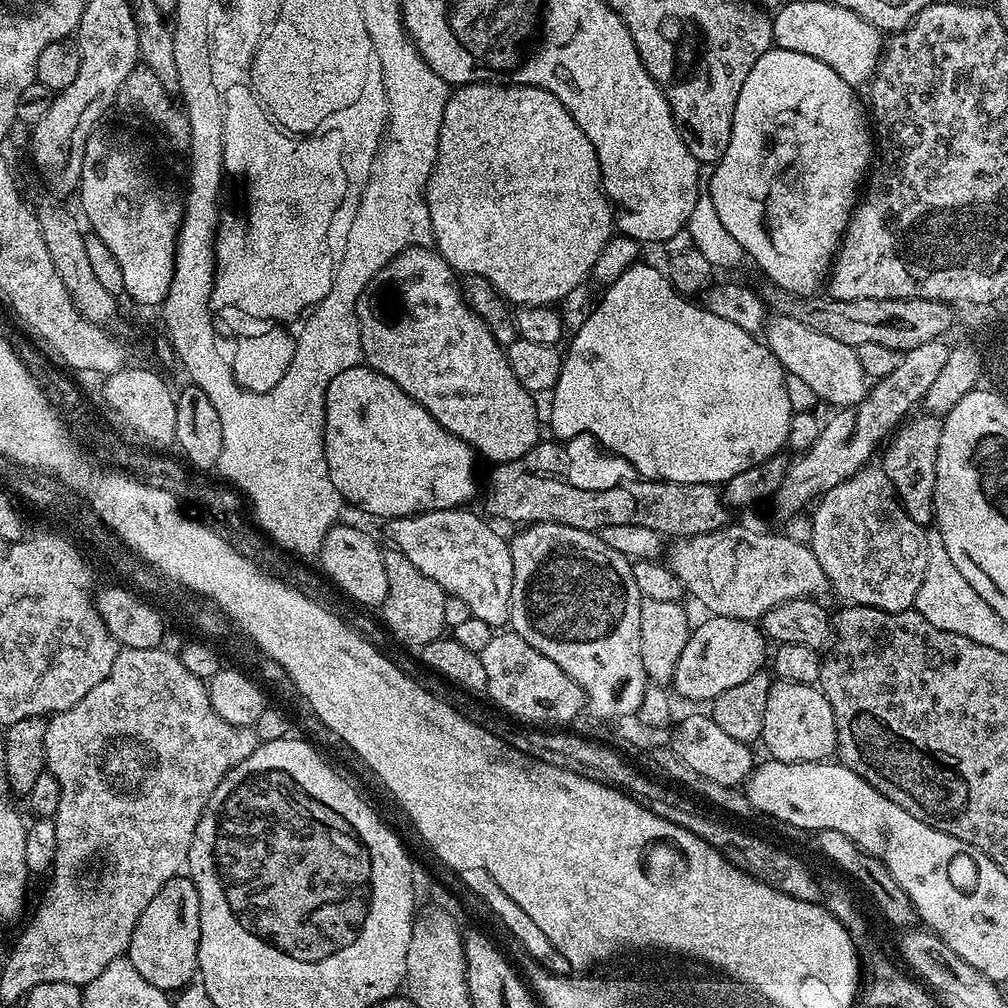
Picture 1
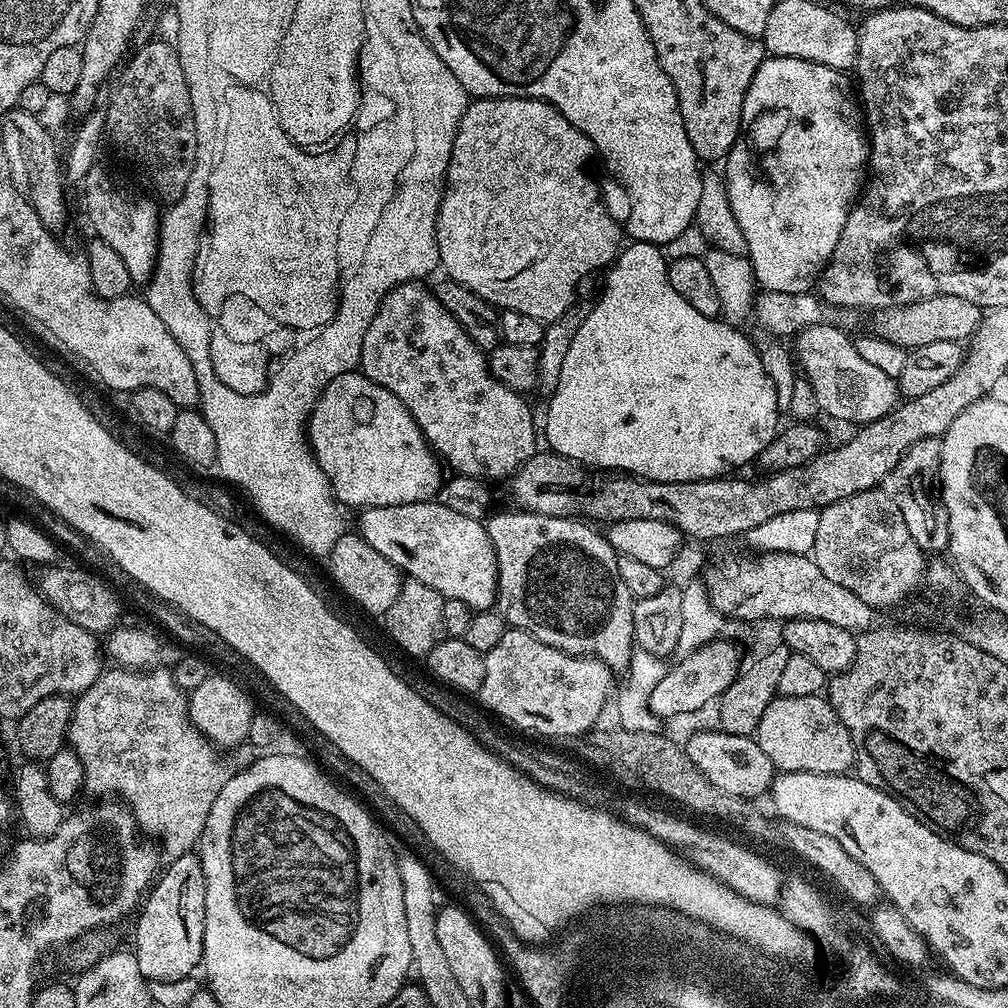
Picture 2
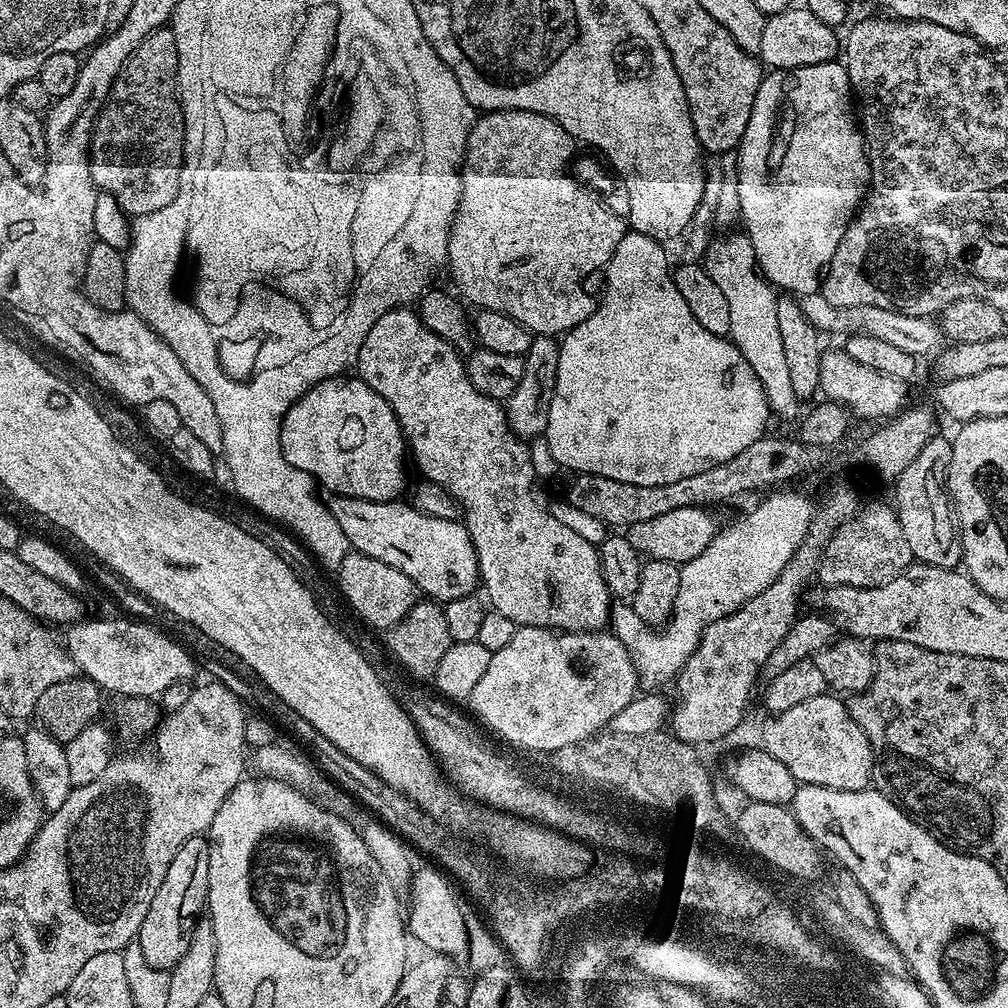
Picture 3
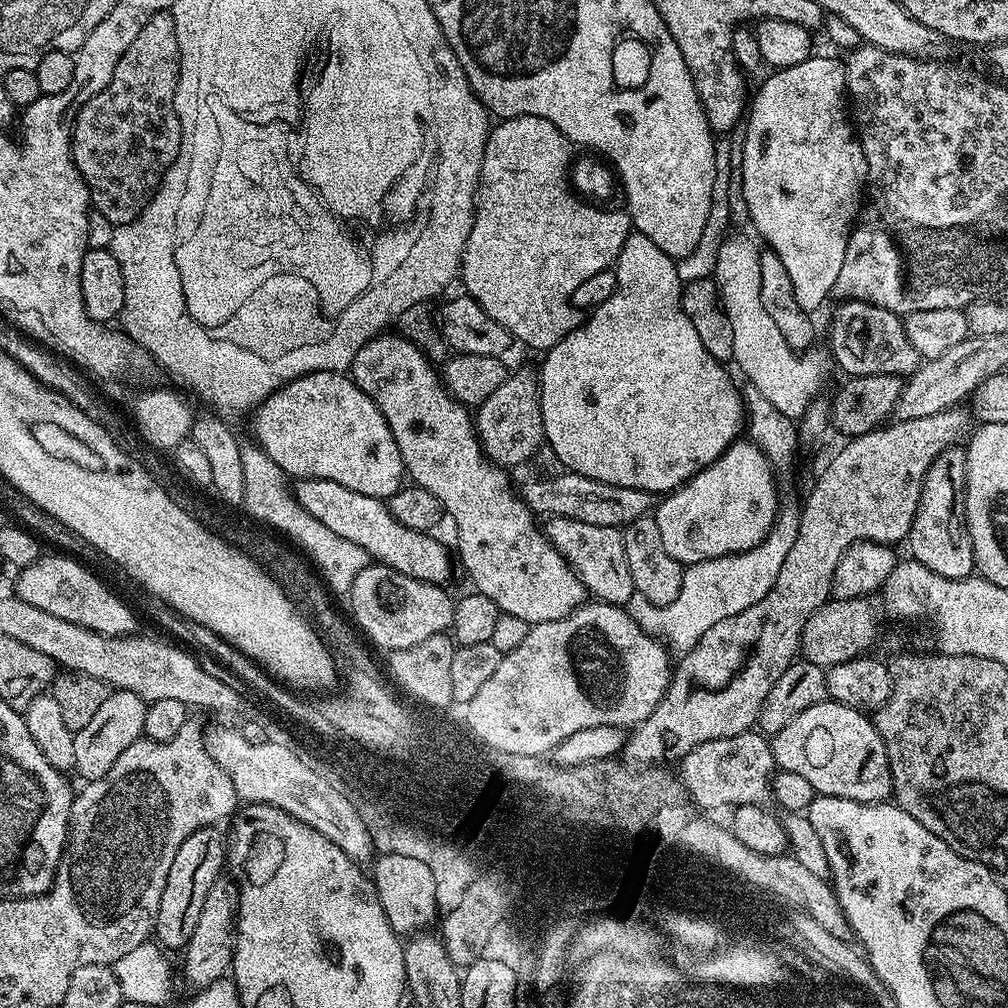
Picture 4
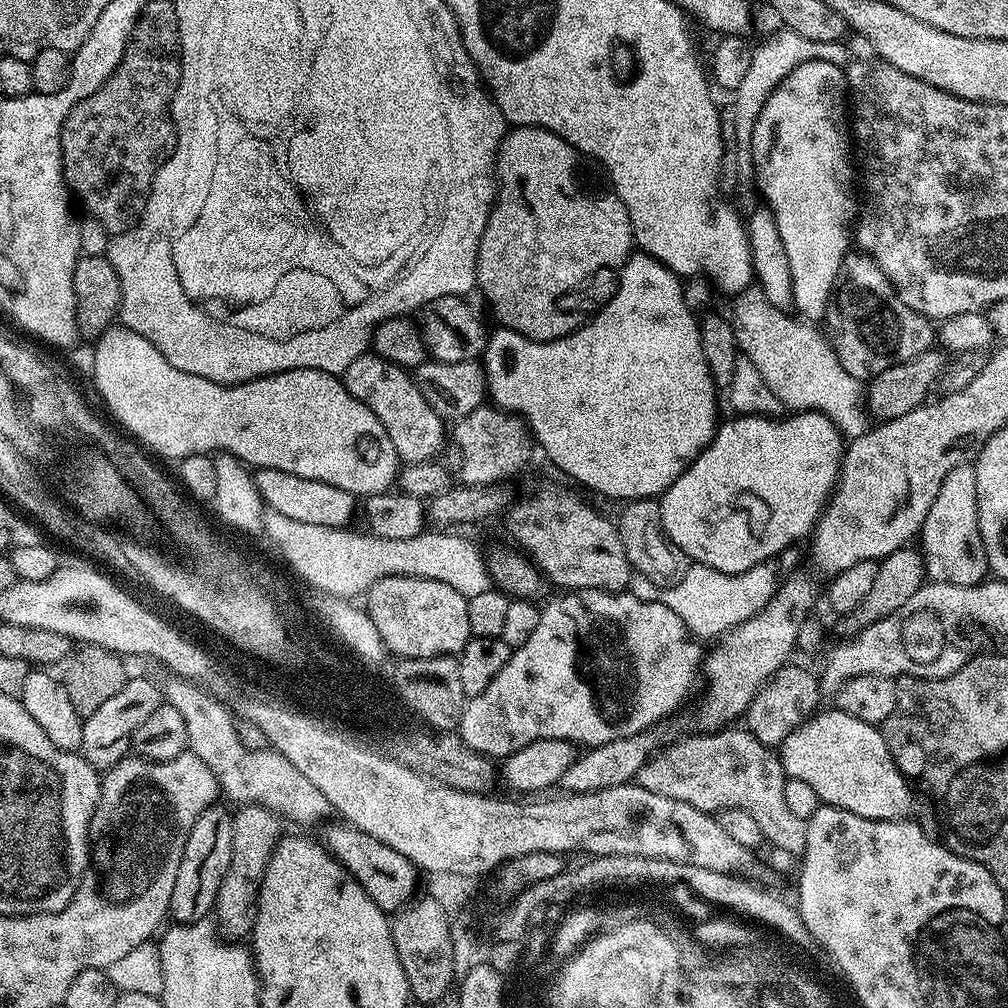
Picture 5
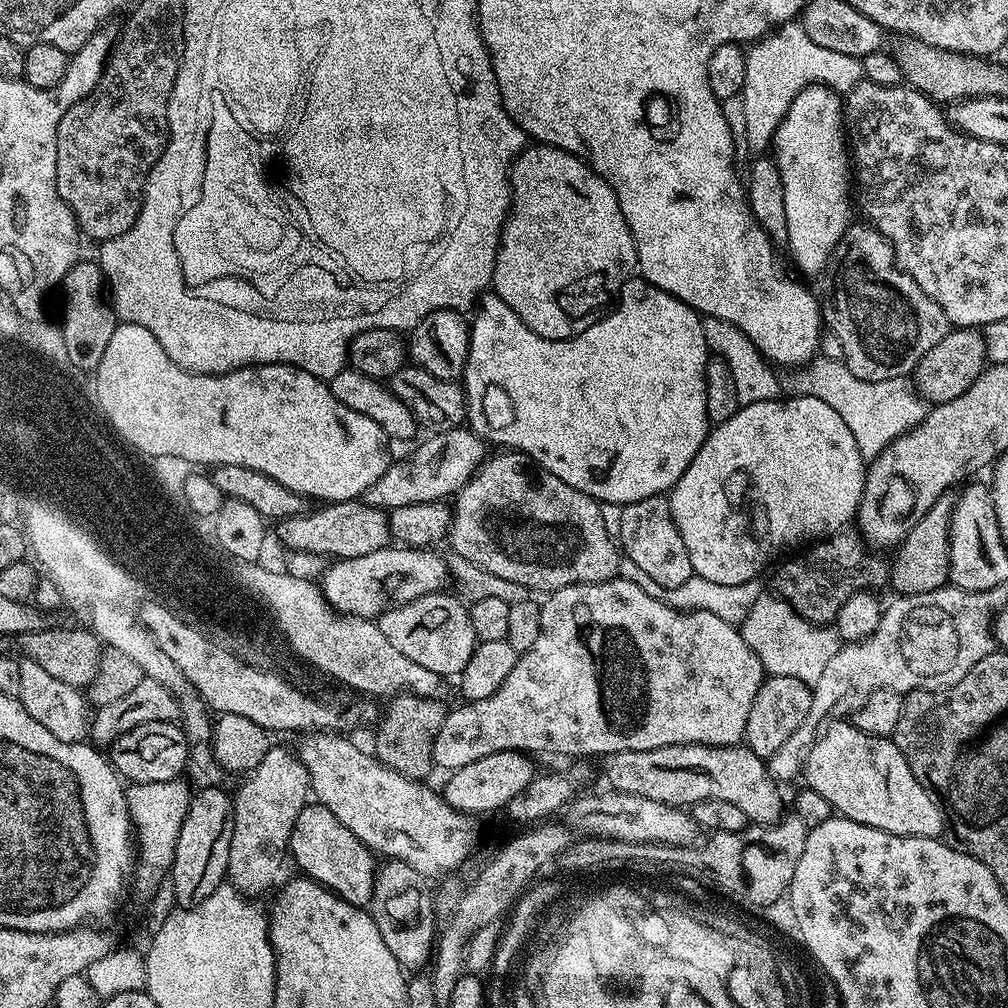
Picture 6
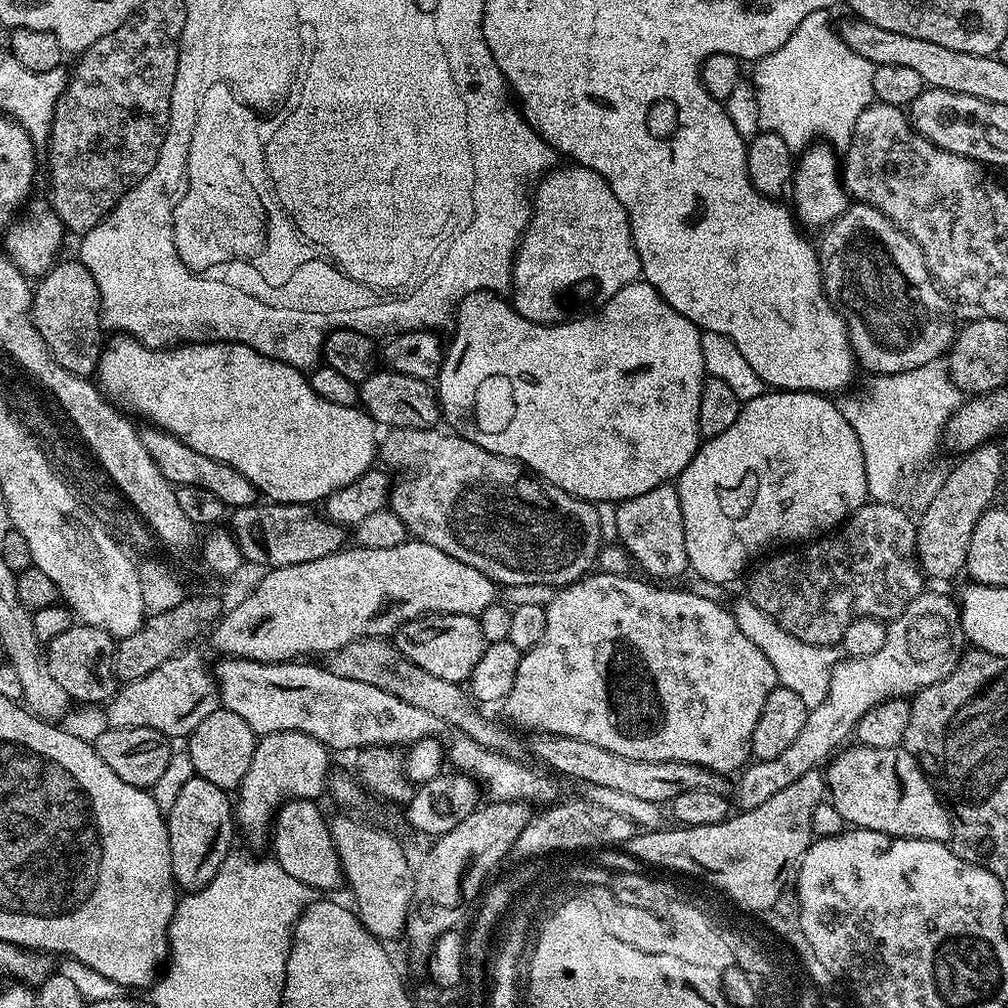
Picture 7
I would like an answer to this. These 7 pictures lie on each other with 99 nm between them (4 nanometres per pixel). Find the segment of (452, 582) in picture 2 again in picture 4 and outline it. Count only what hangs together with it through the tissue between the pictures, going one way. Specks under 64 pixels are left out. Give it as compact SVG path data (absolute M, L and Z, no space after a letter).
M297 479L294 495L308 514L314 514L314 518L326 526L326 530L334 530L334 534L338 534L338 538L346 538L346 542L354 542L354 546L360 546L368 552L373 561L427 584L444 586L449 583L447 580L452 576L452 560L443 542L435 540L435 535L410 530L399 524L390 514L385 501L346 490L346 486L329 480Z

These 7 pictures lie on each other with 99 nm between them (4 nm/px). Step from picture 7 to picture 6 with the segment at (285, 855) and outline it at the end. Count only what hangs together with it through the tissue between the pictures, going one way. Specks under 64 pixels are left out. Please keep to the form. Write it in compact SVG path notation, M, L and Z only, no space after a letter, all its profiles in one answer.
M319 802L304 805L294 822L294 830L288 843L291 863L301 868L309 880L317 880L323 888L341 896L356 908L364 908L372 903L372 885L376 882L377 857L372 849L362 843L357 836L350 834L330 810Z

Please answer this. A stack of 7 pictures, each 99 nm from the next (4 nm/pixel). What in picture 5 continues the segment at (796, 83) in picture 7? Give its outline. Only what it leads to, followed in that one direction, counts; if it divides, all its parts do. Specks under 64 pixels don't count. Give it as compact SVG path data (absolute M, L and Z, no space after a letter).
M789 30L779 31L774 33L765 44L755 45L749 70L742 78L741 84L734 89L733 96L736 97L731 97L730 100L735 111L735 137L737 139L732 148L737 159L737 187L734 200L737 200L735 200L737 209L744 214L753 212L758 206L758 196L753 188L755 172L753 170L752 131L754 122L758 122L758 114L762 114L762 106L766 106L766 98L770 98L773 90L800 64L811 60L821 60L844 66L850 60L847 47L843 43L814 42Z

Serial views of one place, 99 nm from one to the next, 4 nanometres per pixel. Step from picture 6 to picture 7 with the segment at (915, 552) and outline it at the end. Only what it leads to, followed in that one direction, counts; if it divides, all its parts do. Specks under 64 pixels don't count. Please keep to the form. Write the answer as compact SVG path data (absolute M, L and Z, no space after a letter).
M999 443L980 444L962 458L948 472L948 477L929 496L916 520L916 555L921 572L929 579L950 580L965 569L970 534L978 518L993 503L1000 488L1000 475L1004 472L1004 456Z

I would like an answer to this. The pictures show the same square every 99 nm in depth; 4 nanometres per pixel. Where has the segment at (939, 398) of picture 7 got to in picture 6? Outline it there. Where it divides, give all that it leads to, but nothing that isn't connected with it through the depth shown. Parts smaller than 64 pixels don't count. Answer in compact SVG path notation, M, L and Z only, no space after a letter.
M813 359L791 373L791 391L797 396L822 398L826 406L836 410L854 434L858 450L861 451L865 461L875 460L878 454L882 454L882 450L886 450L886 446L890 446L890 442L894 442L924 420L926 401L916 392L911 379L899 376L882 382L870 382L854 378L854 374L850 374L843 359L820 359Z

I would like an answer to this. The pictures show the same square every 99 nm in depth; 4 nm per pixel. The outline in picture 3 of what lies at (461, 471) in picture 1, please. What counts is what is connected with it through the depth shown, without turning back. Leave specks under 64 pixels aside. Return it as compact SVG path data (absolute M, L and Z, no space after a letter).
M351 375L331 376L329 380L318 382L318 386L314 386L310 390L306 390L306 394L302 394L302 398L298 398L290 406L290 410L285 414L284 421L280 427L280 449L286 458L286 462L290 462L290 466L294 466L298 470L302 470L306 474L310 474L312 479L316 481L321 489L329 488L329 493L338 496L353 496L354 498L362 498L363 500L375 500L377 502L392 502L397 499L396 496L404 488L404 460L406 464L406 441L404 439L404 431L400 429L398 418L394 414L394 410L386 402L386 398L382 398L374 390L370 390L370 386L366 386L366 382L359 378L353 378Z

